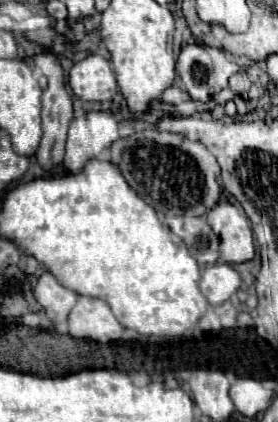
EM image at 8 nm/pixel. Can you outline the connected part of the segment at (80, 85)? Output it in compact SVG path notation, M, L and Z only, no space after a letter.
M89 54L69 70L73 94L85 102L107 102L117 92L111 62L103 54Z

